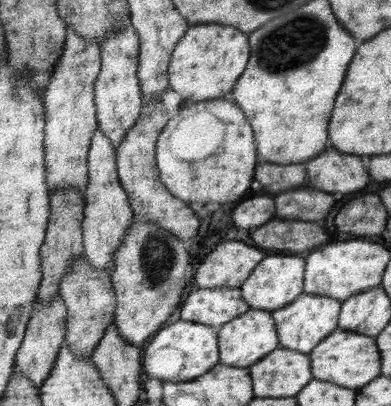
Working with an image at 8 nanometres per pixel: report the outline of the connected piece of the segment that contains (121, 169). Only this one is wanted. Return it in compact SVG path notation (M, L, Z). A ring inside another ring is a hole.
M161 98L146 102L136 126L128 132L118 148L117 169L121 183L129 193L135 216L153 220L155 224L160 224L162 228L174 232L174 236L188 240L198 234L198 230L202 226L200 218L196 214L192 214L192 208L184 200L178 200L173 193L168 192L168 187L160 182L160 172L158 172L158 164L156 164L156 142L160 138L160 132L168 124L168 120L170 118L166 114L166 106Z

